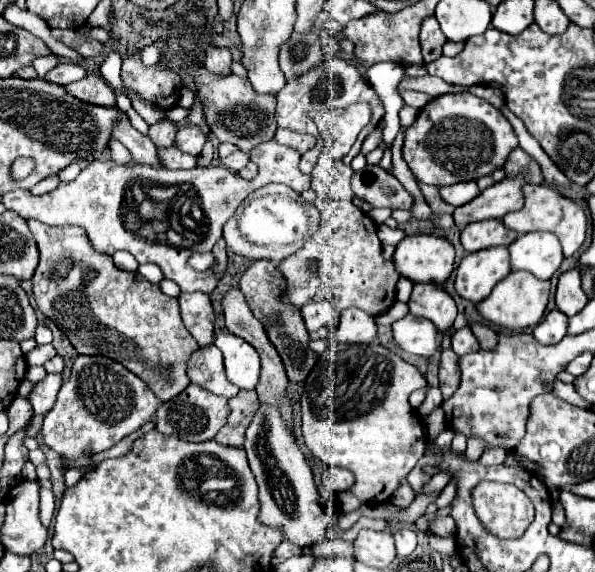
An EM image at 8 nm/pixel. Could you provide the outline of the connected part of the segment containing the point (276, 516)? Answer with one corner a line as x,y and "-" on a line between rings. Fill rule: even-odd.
259,406
255,420
245,432
243,448
259,484
259,520
267,526
281,528
285,532
285,538
297,546
313,546
325,542
327,530
333,528
335,518
327,516
325,508
321,506
321,496
313,482
313,472
307,466
305,456
295,442
295,436
287,430
277,408

